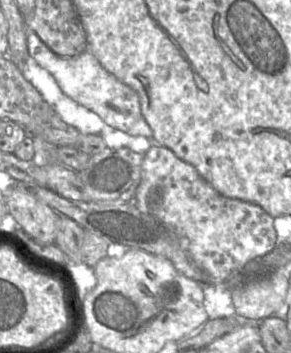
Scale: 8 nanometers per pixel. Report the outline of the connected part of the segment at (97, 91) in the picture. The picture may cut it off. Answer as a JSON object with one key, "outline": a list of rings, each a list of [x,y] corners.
{"outline":[[[28,31],[26,38],[29,55],[53,76],[66,96],[97,114],[109,127],[130,136],[143,136],[154,140],[152,130],[142,116],[137,93],[105,70],[92,53],[85,50],[75,57],[60,57],[53,53],[35,32]]]}

